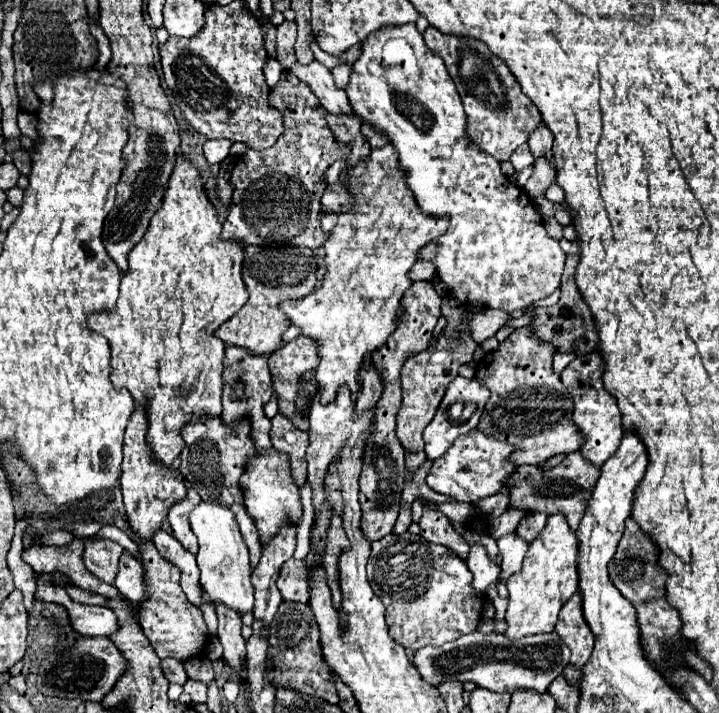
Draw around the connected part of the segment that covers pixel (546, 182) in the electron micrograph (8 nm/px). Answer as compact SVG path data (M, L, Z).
M538 158L534 162L534 172L532 172L532 176L528 178L528 182L524 186L524 192L528 196L544 196L546 190L554 182L556 182L556 166L546 158Z

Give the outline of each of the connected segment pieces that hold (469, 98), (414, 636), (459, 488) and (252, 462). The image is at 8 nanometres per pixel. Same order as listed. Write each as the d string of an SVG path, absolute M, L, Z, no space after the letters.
M432 26L424 32L426 46L436 52L452 76L456 90L462 98L466 120L468 120L468 138L486 154L494 156L498 162L510 158L510 154L528 140L530 132L540 124L542 116L532 100L522 92L518 80L508 70L504 60L490 52L490 48L476 38L468 36L450 36Z
M410 532L388 534L372 542L368 560L368 580L374 594L386 606L390 634L406 650L436 646L456 636L474 632L482 618L482 598L474 596L472 574L458 556L450 556L444 546L428 544Z
M470 430L468 434L458 436L444 456L434 460L430 474L426 476L426 484L434 492L446 494L456 502L476 504L478 500L496 494L504 486L504 480L508 480L516 472L518 466L510 460L510 454L514 450L514 444L486 436L480 430Z
M276 448L256 450L256 454L246 460L246 470L240 476L240 490L244 496L246 512L252 516L258 528L258 540L262 546L272 542L272 538L280 534L280 528L284 524L298 526L302 518L302 498L298 486L292 480L290 460L284 452Z

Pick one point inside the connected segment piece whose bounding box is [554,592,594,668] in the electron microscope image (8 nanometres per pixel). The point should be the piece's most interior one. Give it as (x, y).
(571, 627)

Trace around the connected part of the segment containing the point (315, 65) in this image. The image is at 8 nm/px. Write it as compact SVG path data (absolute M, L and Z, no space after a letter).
M312 62L308 66L302 64L294 64L292 72L296 72L296 76L300 76L300 80L304 80L312 92L318 96L320 104L330 112L330 114L340 114L340 112L352 112L350 104L348 104L348 96L344 96L344 90L336 88L332 72L322 66L320 62Z

